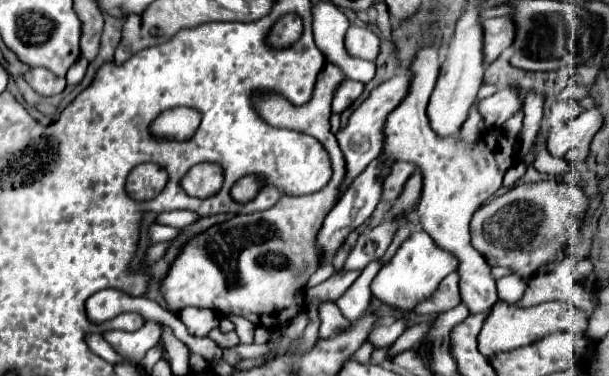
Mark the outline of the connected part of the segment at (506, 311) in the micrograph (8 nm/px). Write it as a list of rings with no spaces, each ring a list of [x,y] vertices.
[[[497,301],[489,313],[489,317],[485,319],[481,333],[477,337],[479,341],[479,351],[489,359],[493,353],[499,351],[511,351],[515,347],[521,345],[529,345],[533,341],[539,341],[541,337],[545,337],[547,333],[555,333],[555,331],[563,331],[563,329],[575,329],[575,331],[585,331],[589,321],[589,315],[581,309],[569,309],[565,303],[561,301],[549,301],[549,303],[539,303],[533,307],[517,307],[513,303],[507,301]]]

